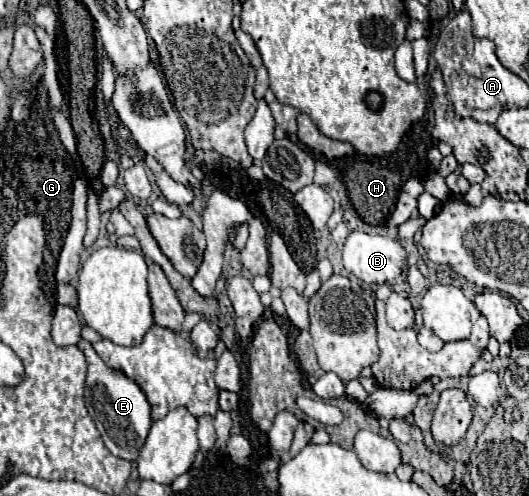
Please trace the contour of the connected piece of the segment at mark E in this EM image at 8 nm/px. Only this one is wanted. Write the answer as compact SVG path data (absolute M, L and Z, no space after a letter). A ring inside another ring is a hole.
M80 340L78 344L86 356L87 375L86 388L84 388L84 404L88 408L88 414L94 418L96 428L102 434L102 440L106 444L106 448L124 460L136 460L144 442L146 442L146 434L148 428L152 424L152 416L150 416L150 404L142 392L142 388L128 378L124 372L120 370L112 370L108 368L102 358L94 352L94 348L90 346L90 342ZM96 386L104 386L102 392L96 390Z

